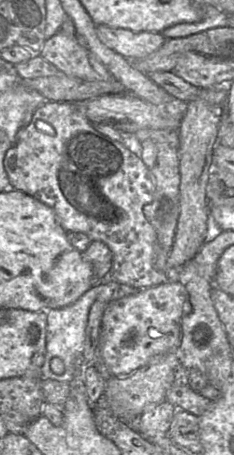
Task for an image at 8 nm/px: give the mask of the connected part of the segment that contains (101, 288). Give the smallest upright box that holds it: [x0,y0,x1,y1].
[39,279,138,382]

